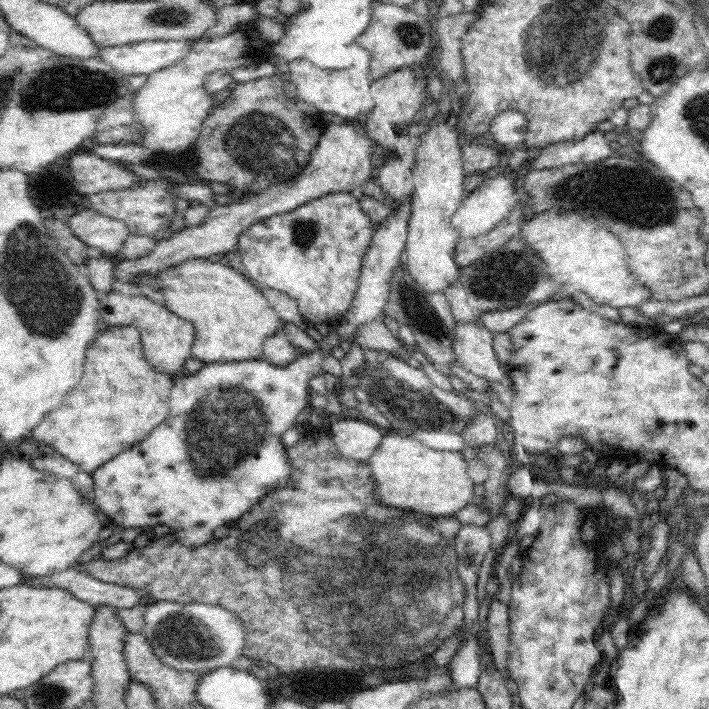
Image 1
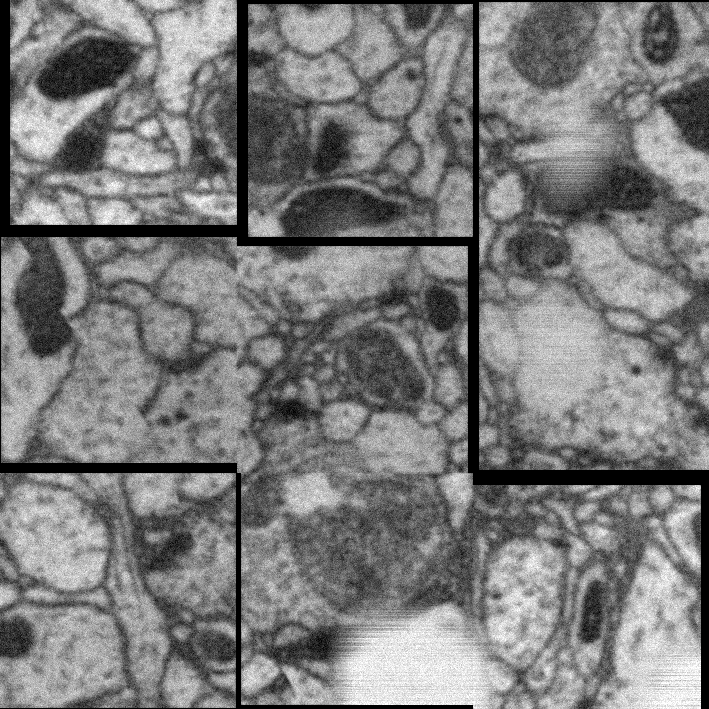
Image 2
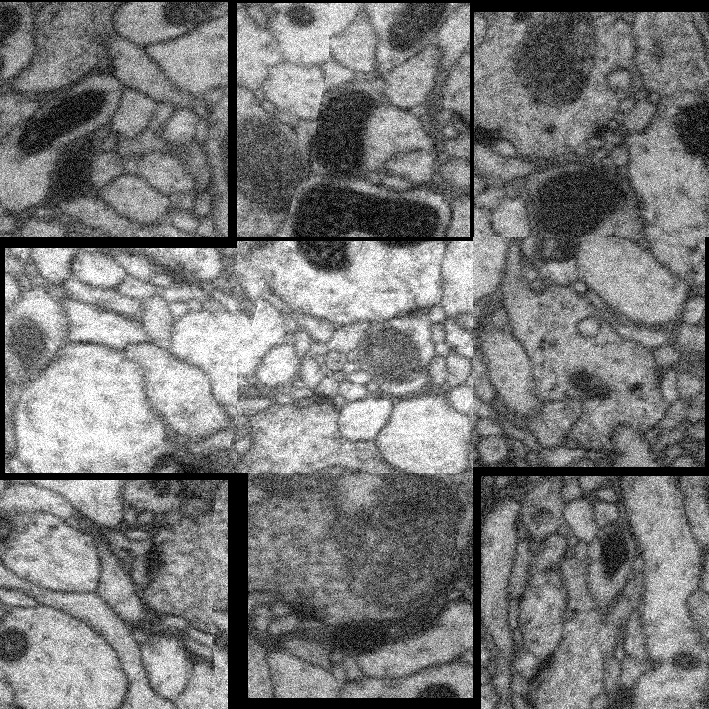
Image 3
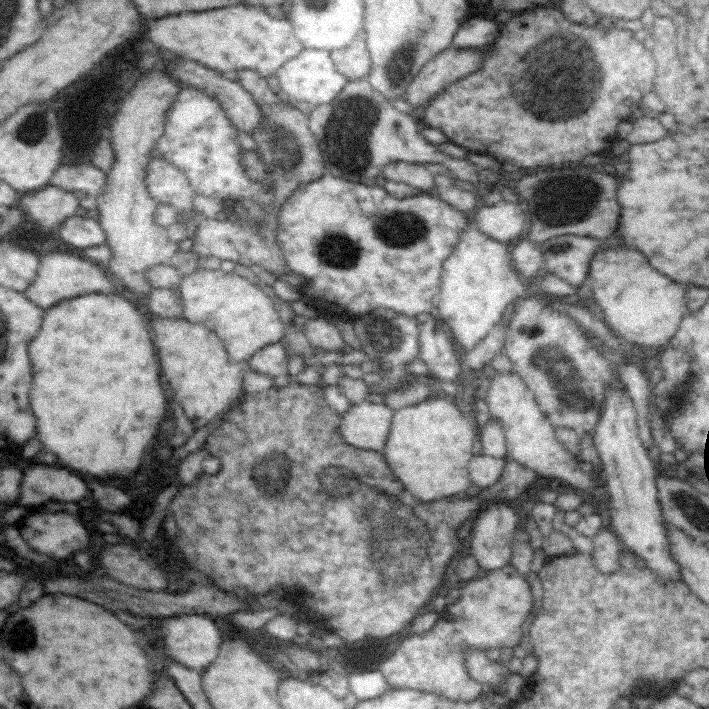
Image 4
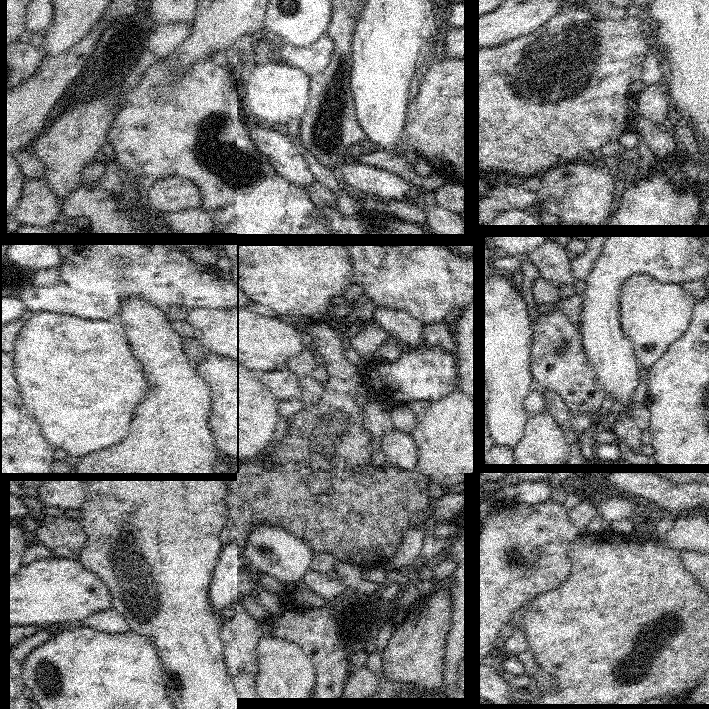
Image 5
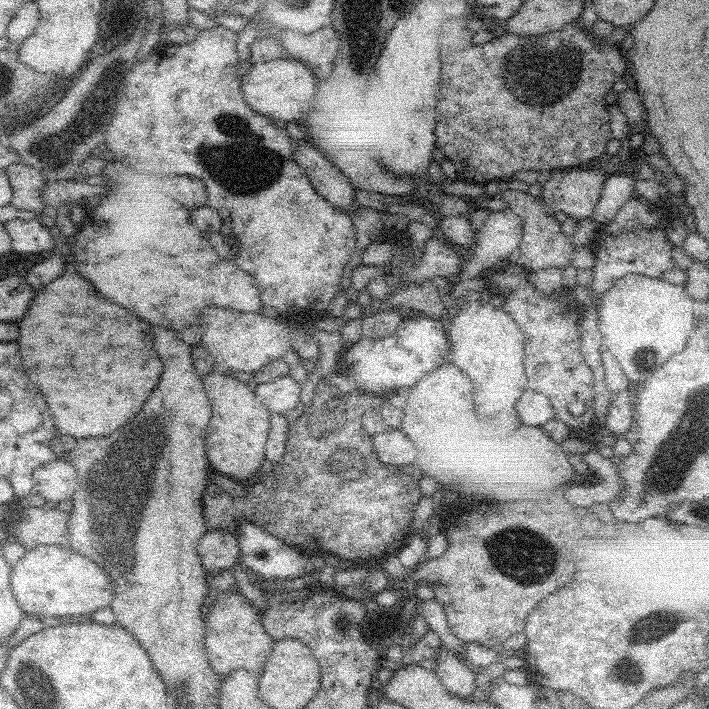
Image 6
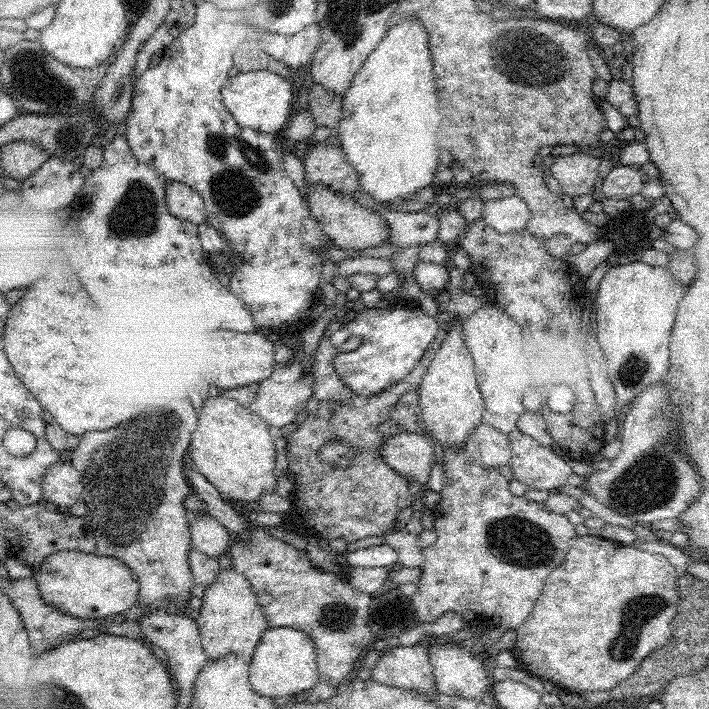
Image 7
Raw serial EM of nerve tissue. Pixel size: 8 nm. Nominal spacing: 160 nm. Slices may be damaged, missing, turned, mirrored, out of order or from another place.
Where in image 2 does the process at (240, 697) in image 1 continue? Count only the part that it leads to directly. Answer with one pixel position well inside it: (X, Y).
(254, 679)

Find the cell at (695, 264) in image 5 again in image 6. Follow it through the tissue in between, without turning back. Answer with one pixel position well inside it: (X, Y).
(635, 244)

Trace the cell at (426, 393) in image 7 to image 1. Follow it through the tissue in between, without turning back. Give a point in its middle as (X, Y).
(411, 476)

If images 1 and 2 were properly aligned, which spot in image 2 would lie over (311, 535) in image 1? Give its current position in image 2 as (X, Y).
(304, 504)

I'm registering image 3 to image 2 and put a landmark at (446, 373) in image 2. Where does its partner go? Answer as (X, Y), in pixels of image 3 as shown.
(464, 369)

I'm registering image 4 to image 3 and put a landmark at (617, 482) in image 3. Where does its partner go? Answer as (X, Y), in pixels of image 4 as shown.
(606, 498)

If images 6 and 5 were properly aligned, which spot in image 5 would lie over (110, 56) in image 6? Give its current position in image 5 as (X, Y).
(119, 57)

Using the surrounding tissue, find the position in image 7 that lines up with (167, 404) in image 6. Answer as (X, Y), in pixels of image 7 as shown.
(161, 411)

